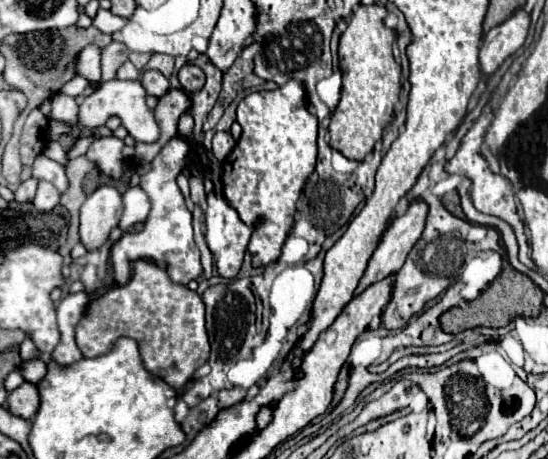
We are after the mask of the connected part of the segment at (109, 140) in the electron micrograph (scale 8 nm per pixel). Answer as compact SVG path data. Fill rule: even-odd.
M95 137L87 149L87 157L99 165L105 175L119 177L123 165L123 141L117 137Z

